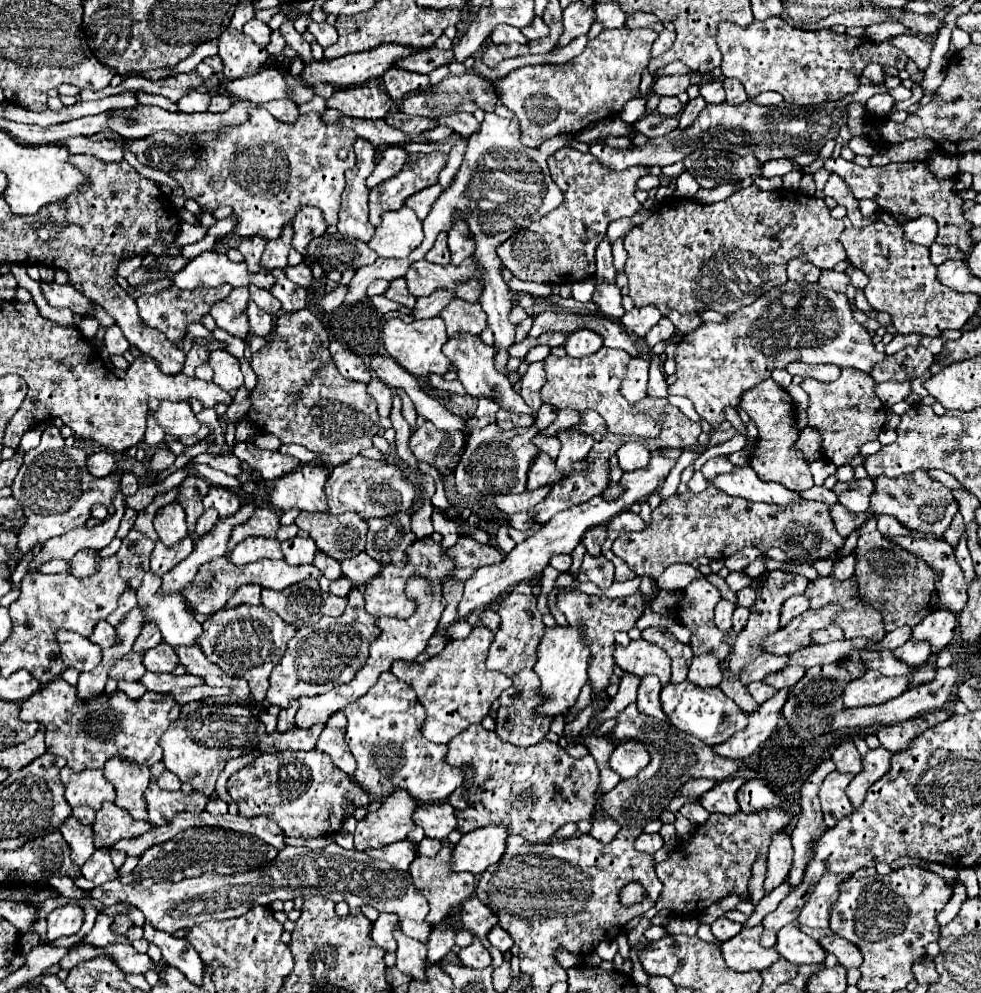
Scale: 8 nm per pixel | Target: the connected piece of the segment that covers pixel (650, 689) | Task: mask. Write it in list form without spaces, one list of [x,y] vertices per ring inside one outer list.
[[[643,675],[639,681],[639,711],[653,715],[657,719],[667,719],[661,705],[659,705],[659,693],[661,693],[661,683],[655,675]]]

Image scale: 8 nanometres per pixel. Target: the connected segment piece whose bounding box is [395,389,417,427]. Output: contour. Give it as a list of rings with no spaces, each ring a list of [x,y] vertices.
[[[397,389],[395,391],[399,397],[401,397],[401,401],[403,401],[403,417],[407,419],[407,423],[413,427],[415,425],[415,419],[417,419],[417,413],[415,413],[415,407],[413,407],[413,401],[405,395],[405,391],[401,391],[401,389]]]

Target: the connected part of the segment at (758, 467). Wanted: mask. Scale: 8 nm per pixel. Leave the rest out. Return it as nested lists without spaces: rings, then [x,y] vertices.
[[[767,379],[743,395],[741,407],[749,413],[749,417],[757,423],[757,429],[759,429],[757,445],[755,445],[755,451],[751,453],[751,459],[749,459],[749,465],[753,467],[757,477],[761,481],[781,483],[783,487],[789,487],[791,491],[811,489],[813,477],[809,471],[809,463],[805,457],[797,455],[797,451],[791,449],[791,447],[795,447],[795,441],[799,439],[797,419],[793,417],[795,403],[793,403],[791,395],[785,389],[781,389],[779,385],[775,385],[773,379]]]

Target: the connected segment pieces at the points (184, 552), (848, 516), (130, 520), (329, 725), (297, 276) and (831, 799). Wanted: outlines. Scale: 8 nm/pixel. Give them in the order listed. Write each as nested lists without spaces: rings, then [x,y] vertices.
[[[183,539],[181,543],[175,543],[171,548],[167,548],[158,540],[151,553],[151,571],[159,577],[165,575],[169,569],[181,563],[191,551],[193,551],[193,539]]]
[[[837,503],[831,507],[831,519],[833,519],[839,535],[849,537],[853,531],[857,531],[867,521],[867,513],[851,513],[843,505]]]
[[[125,509],[125,515],[123,515],[123,519],[121,519],[121,527],[119,527],[119,531],[117,531],[117,537],[119,537],[119,539],[123,539],[123,537],[129,533],[129,529],[131,529],[133,523],[135,523],[135,519],[137,519],[137,511],[135,511],[135,509]]]
[[[341,711],[335,713],[325,723],[325,729],[317,739],[317,749],[327,753],[333,759],[333,763],[337,763],[337,767],[341,767],[341,771],[345,771],[347,775],[353,775],[355,759],[349,751],[349,745],[345,743],[345,727],[347,727],[345,715]]]
[[[299,263],[299,265],[295,265],[295,267],[287,265],[283,271],[285,271],[285,275],[287,275],[293,283],[297,283],[297,285],[301,285],[301,287],[311,287],[311,283],[313,283],[313,275],[311,275],[311,269],[309,269],[307,263]]]
[[[833,771],[823,781],[821,791],[819,791],[819,799],[821,799],[827,827],[835,827],[839,819],[851,815],[853,805],[851,805],[849,797],[845,795],[845,787],[851,783],[851,779],[853,779],[853,775],[849,775],[849,773]]]

